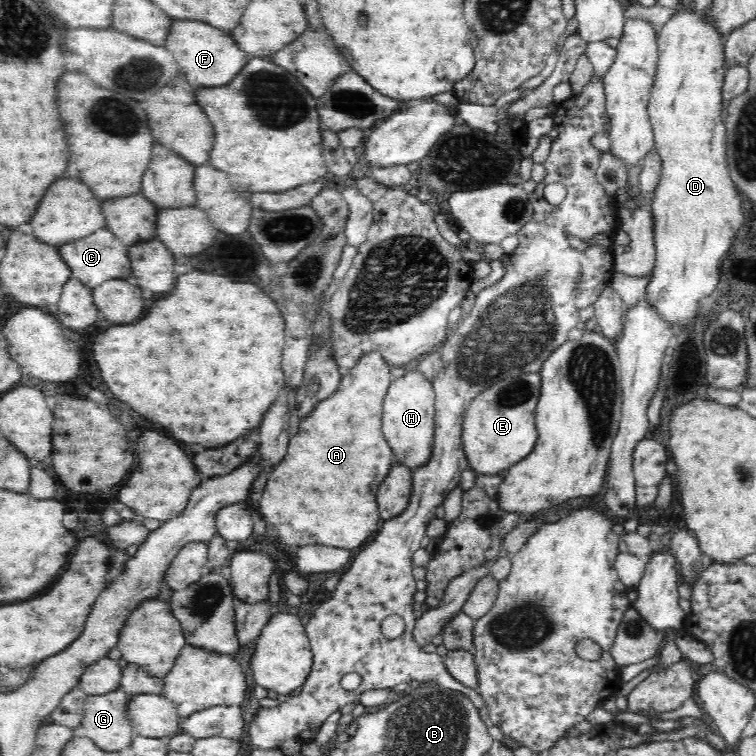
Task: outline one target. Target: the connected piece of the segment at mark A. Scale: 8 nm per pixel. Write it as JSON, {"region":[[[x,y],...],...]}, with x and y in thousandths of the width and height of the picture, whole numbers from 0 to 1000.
{"region":[[[500,466],[479,467],[451,496],[446,515],[431,529],[421,532],[410,550],[397,558],[392,574],[381,582],[378,603],[370,616],[354,627],[343,663],[348,688],[362,696],[376,724],[388,726],[415,720],[470,730],[500,704],[505,688],[495,661],[495,646],[500,646],[500,635],[505,635],[511,619],[516,619],[516,608],[521,608],[520,595],[513,593],[503,569],[505,526],[517,504],[516,485]]]}

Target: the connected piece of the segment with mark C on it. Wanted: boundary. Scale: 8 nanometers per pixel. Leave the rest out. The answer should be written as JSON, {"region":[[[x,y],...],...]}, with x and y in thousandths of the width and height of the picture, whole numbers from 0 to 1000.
{"region":[[[135,300],[104,316],[77,324],[75,332],[87,353],[93,356],[93,368],[123,384],[140,370],[172,369],[175,356],[172,356],[168,328],[167,320],[161,320],[148,307]]]}

